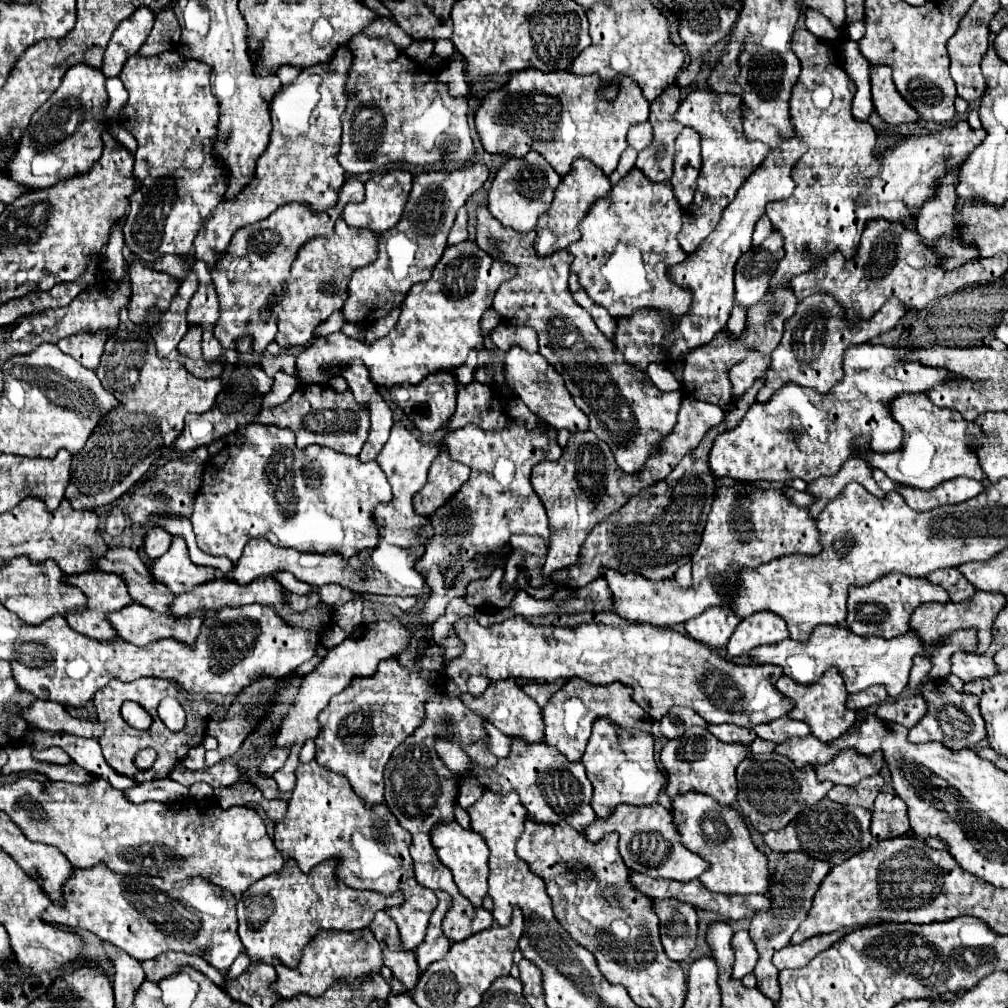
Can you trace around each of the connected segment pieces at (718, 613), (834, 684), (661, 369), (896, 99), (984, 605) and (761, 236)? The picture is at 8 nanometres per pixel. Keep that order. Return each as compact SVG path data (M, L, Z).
M726 604L726 606L708 608L704 614L696 616L694 620L688 620L686 632L698 642L722 648L728 644L736 626L738 626L738 616Z
M830 668L826 670L818 682L814 684L798 684L794 680L790 680L788 676L782 676L778 682L776 682L776 688L792 698L796 702L794 710L790 712L790 718L794 720L802 720L806 724L810 724L812 728L812 736L816 736L818 740L836 740L842 732L846 732L854 722L856 722L856 712L846 708L846 698L848 698L848 692L844 688L844 682L842 682L842 676L838 672L838 668Z
M650 364L646 372L648 372L652 382L660 390L680 390L680 382L676 380L676 376L670 372L668 366L664 366L664 364Z
M872 66L870 78L872 78L872 102L884 122L898 126L916 122L920 118L914 112L914 108L894 88L890 66Z
M976 590L974 596L966 598L964 602L930 602L930 604L922 604L912 620L910 620L910 628L914 632L920 634L920 638L924 640L924 644L930 648L934 640L940 640L942 636L948 636L950 632L956 630L966 630L966 628L976 628L978 630L978 654L984 654L986 648L992 642L992 622L996 618L996 614L1006 606L1006 596L998 594L998 592L982 592Z
M764 214L760 217L754 227L754 232L752 236L753 247L759 246L769 236L772 230L772 224L769 218Z

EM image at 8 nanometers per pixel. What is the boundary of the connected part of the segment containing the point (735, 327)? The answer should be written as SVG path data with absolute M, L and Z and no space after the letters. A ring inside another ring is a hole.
M738 302L734 304L734 310L732 310L732 316L728 320L728 328L736 334L736 332L742 332L746 324L746 308L742 308Z

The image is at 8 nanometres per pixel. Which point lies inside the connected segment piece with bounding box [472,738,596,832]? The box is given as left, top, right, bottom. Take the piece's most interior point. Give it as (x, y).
(551, 788)

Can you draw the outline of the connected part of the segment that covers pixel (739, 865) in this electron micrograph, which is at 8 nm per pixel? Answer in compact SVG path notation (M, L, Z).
M686 792L686 796L672 798L670 806L682 844L710 864L708 870L698 878L710 892L766 894L770 886L766 856L754 846L742 814L734 806L726 808L700 792Z

